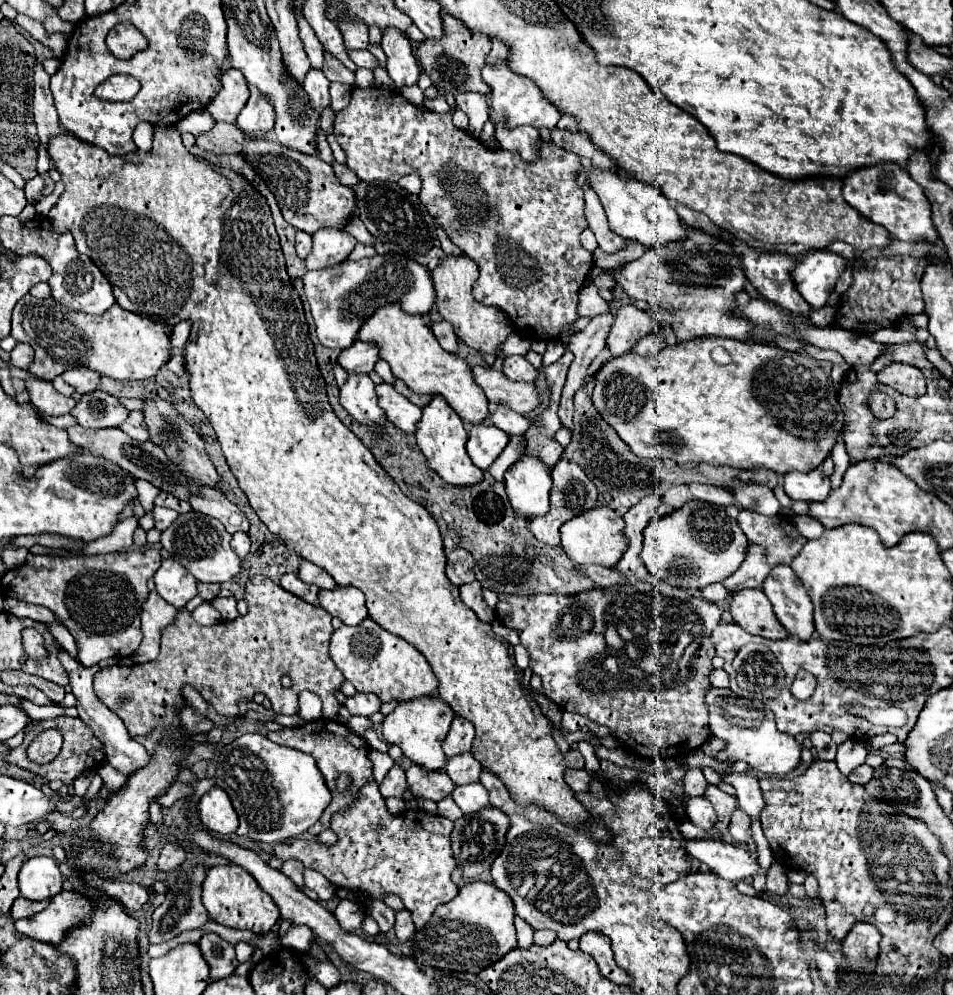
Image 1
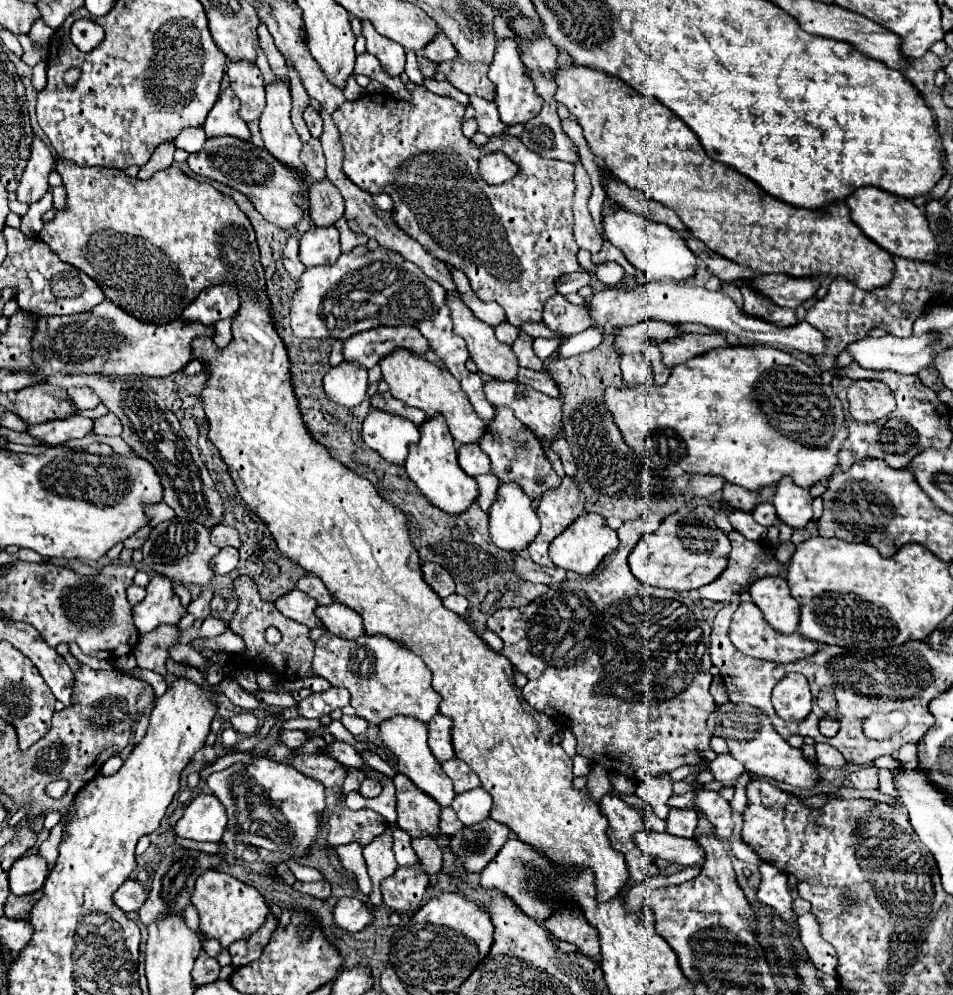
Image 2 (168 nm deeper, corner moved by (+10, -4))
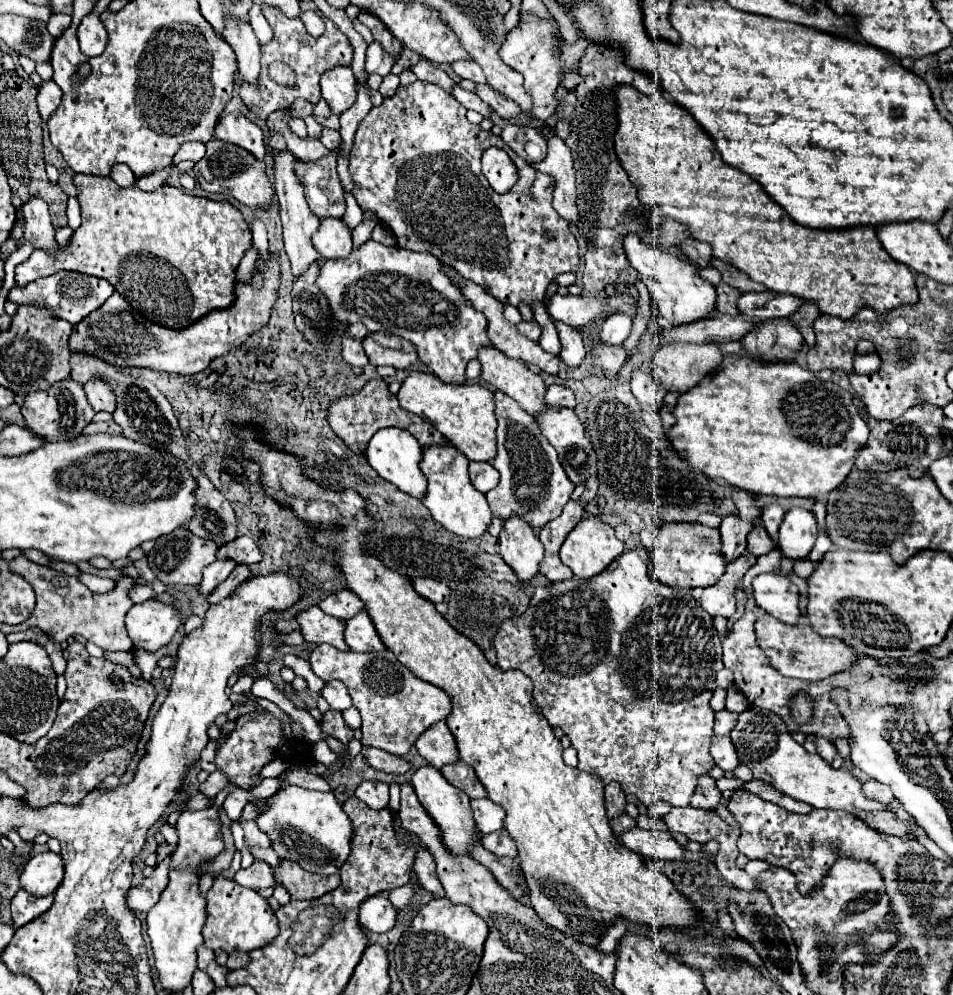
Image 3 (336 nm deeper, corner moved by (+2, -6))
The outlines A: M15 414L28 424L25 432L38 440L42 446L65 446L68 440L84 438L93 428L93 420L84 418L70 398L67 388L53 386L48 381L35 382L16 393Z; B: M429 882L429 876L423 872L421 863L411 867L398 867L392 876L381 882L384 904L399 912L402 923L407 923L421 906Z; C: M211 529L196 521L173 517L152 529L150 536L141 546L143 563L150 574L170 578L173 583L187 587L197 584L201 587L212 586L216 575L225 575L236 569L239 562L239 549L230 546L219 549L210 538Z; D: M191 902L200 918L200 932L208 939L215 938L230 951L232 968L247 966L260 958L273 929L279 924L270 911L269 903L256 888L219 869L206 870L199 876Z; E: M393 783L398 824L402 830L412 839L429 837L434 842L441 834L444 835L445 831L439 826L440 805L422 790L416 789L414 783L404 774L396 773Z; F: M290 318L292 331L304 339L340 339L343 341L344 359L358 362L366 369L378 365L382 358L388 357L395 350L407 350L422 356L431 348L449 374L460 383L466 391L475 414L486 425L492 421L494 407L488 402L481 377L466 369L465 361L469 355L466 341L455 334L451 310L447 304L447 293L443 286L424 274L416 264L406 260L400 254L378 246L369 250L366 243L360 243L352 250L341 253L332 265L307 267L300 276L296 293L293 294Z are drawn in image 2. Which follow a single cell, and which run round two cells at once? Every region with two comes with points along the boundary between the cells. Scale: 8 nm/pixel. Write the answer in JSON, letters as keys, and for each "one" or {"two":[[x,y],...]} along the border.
{"A":{"two":[[76,413],[65,419],[28,425]]},"B":"one","C":{"two":[[220,551],[208,563],[215,575]]},"D":{"two":[[270,912],[256,931],[246,938],[234,941],[227,948]]},"E":"one","F":{"two":[[342,340],[354,333],[377,325],[411,325],[427,340],[429,348]]}}

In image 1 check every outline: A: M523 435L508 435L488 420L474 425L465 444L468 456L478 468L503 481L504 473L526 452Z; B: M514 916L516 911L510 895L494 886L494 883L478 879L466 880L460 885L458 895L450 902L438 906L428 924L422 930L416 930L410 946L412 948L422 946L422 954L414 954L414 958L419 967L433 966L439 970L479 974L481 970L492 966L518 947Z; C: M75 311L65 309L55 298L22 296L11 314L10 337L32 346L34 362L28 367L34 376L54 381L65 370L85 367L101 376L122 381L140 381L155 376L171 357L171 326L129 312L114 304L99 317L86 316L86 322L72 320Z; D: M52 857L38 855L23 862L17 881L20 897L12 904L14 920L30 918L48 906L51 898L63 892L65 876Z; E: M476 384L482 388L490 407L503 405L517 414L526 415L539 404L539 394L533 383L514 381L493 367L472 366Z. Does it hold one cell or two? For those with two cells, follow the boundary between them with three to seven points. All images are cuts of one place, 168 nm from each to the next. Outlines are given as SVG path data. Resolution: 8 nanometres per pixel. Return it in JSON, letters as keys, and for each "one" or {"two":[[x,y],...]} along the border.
{"A":{"two":[[509,435],[506,445],[489,466],[489,470]]},"B":"one","C":"one","D":{"two":[[21,896],[32,901],[49,900]]},"E":"one"}

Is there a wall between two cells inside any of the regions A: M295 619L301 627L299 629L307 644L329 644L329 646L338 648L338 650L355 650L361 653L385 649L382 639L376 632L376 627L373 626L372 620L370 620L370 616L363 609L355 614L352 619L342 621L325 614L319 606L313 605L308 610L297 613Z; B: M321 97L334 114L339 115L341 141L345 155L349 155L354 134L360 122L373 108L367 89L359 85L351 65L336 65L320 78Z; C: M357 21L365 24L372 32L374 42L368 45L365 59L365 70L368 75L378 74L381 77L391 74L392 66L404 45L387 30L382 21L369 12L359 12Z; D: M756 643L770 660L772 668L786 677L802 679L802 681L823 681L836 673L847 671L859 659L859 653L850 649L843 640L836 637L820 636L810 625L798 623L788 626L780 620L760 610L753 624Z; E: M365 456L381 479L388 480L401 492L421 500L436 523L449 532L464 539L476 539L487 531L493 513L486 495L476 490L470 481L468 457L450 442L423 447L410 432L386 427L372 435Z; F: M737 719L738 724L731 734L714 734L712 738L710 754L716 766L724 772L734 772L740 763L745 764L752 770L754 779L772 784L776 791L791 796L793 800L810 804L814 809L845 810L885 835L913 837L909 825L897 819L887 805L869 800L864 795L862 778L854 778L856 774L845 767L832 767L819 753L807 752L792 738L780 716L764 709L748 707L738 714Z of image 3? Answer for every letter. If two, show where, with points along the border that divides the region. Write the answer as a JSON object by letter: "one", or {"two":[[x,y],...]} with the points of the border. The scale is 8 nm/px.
{"A":{"two":[[344,621],[342,635],[349,649]]},"B":{"two":[[358,84],[356,86],[355,99],[338,114]]},"C":{"two":[[374,42],[376,41],[390,54],[397,56]]},"D":"one","E":{"two":[[423,447],[422,457],[418,465],[426,478],[426,488],[422,499]]},"F":{"two":[[729,735],[737,758],[741,762]]}}

